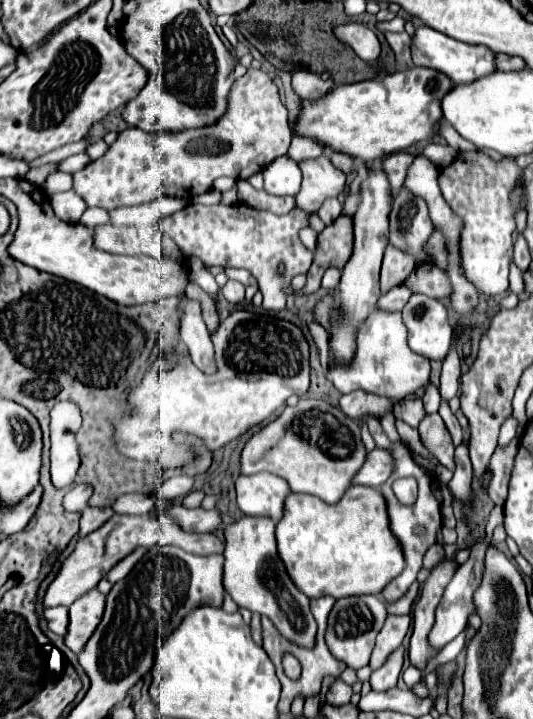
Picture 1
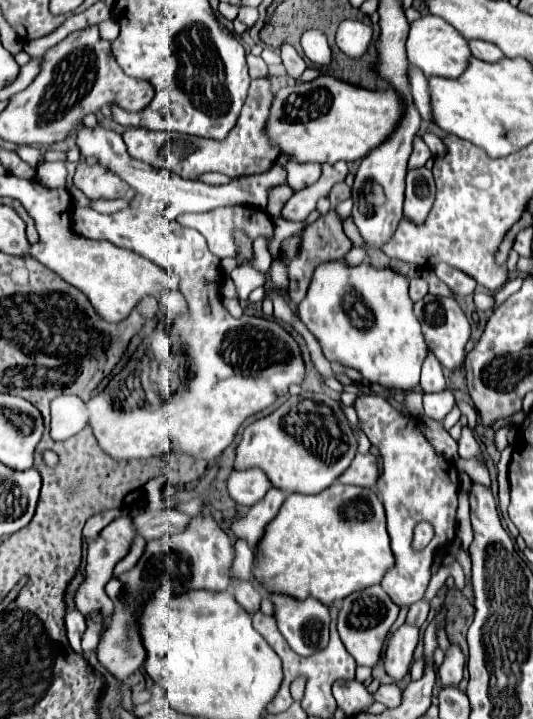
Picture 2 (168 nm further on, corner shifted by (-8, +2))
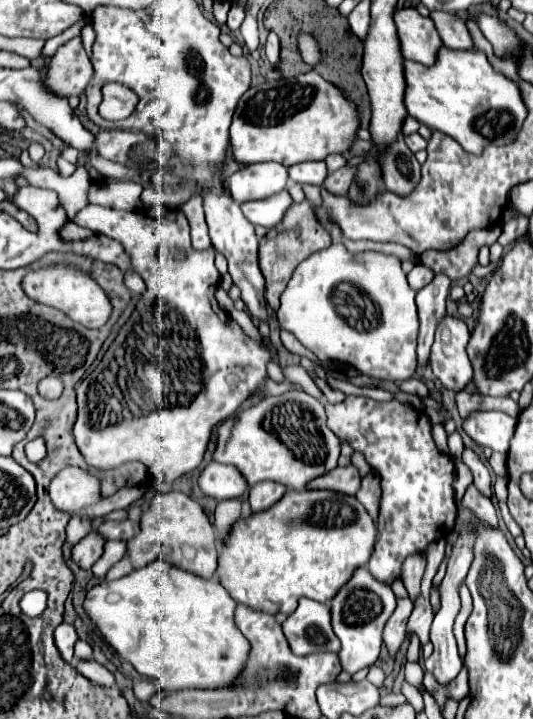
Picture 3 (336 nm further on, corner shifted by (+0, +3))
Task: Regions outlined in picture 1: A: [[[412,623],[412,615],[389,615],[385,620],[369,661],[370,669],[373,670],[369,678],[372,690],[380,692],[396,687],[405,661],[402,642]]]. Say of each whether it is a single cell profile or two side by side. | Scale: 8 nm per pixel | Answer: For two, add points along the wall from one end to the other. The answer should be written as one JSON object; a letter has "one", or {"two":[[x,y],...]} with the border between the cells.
{"A":{"two":[[401,645],[398,645],[373,671]]}}

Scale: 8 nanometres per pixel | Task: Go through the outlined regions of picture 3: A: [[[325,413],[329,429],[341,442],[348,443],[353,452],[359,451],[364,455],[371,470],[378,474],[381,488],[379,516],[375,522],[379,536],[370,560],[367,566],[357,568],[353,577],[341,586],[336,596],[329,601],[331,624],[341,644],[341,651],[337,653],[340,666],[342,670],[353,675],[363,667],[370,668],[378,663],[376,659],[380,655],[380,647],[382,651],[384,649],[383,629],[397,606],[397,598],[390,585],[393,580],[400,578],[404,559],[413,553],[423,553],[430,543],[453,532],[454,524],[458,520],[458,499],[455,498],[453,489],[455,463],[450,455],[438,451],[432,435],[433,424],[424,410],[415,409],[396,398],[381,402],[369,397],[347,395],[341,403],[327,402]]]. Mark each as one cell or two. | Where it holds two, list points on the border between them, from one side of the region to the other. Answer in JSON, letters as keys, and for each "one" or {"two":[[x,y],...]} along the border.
{"A":{"two":[[367,566],[366,568],[373,576],[389,585]]}}

